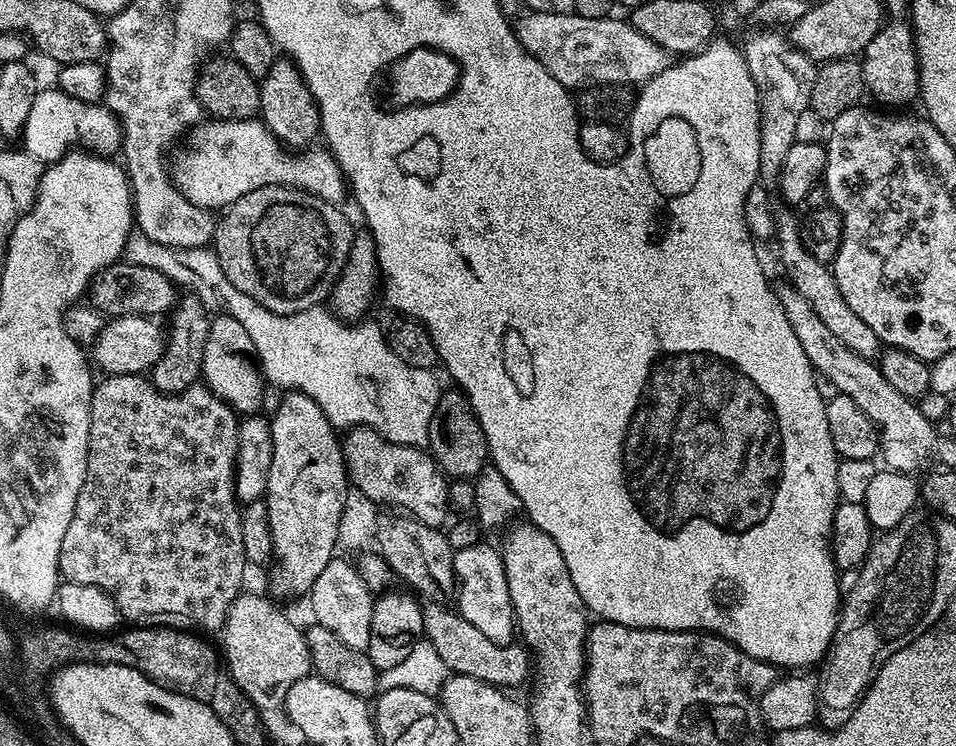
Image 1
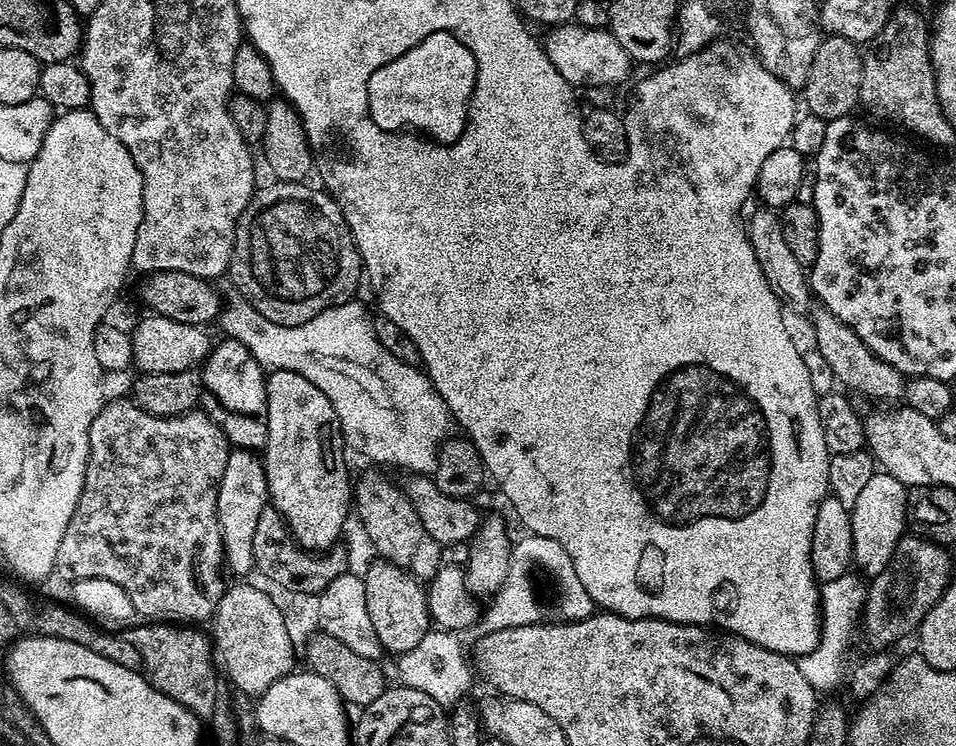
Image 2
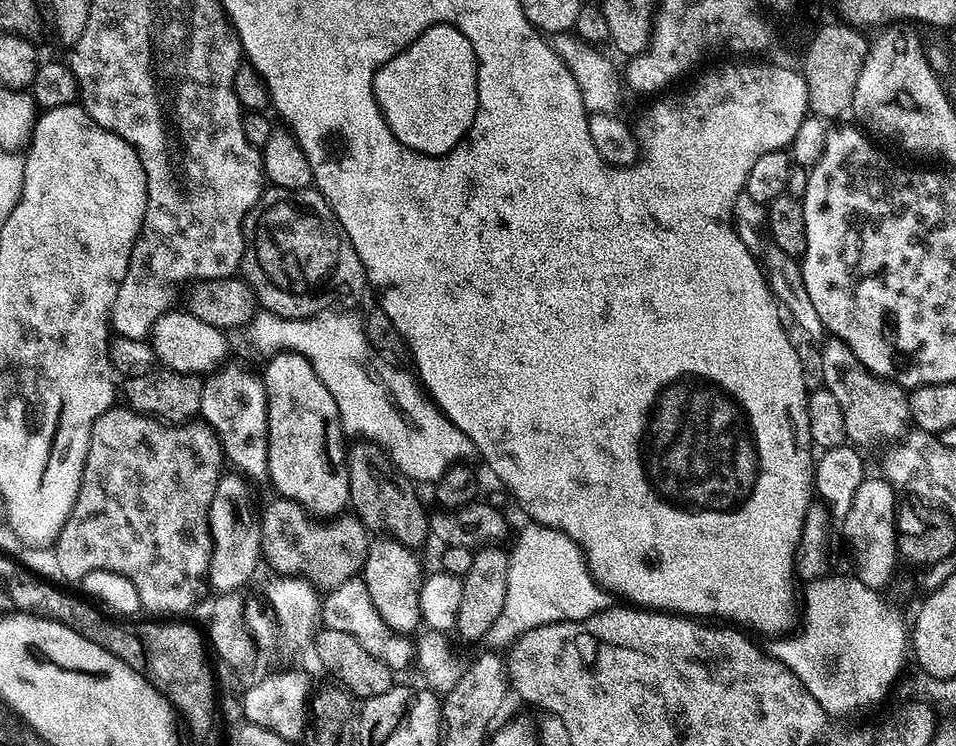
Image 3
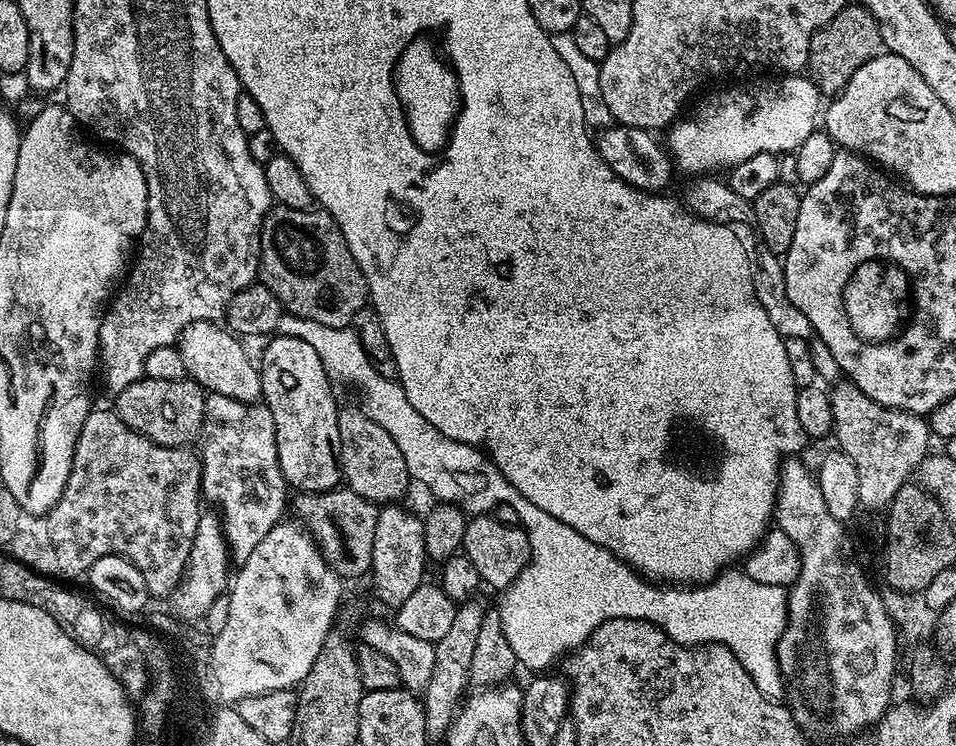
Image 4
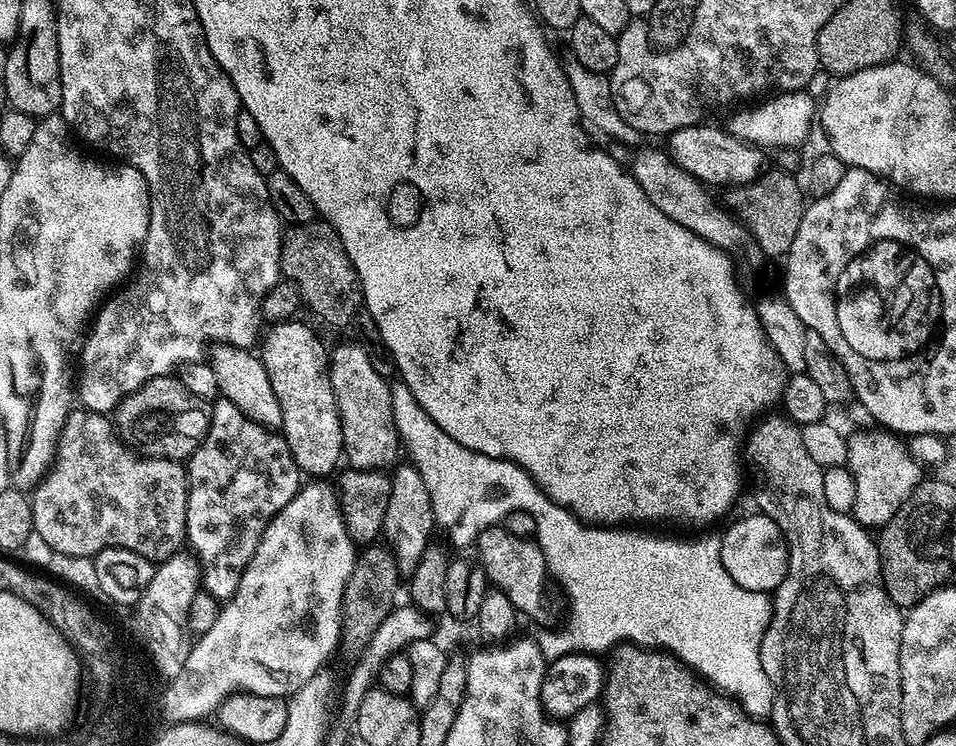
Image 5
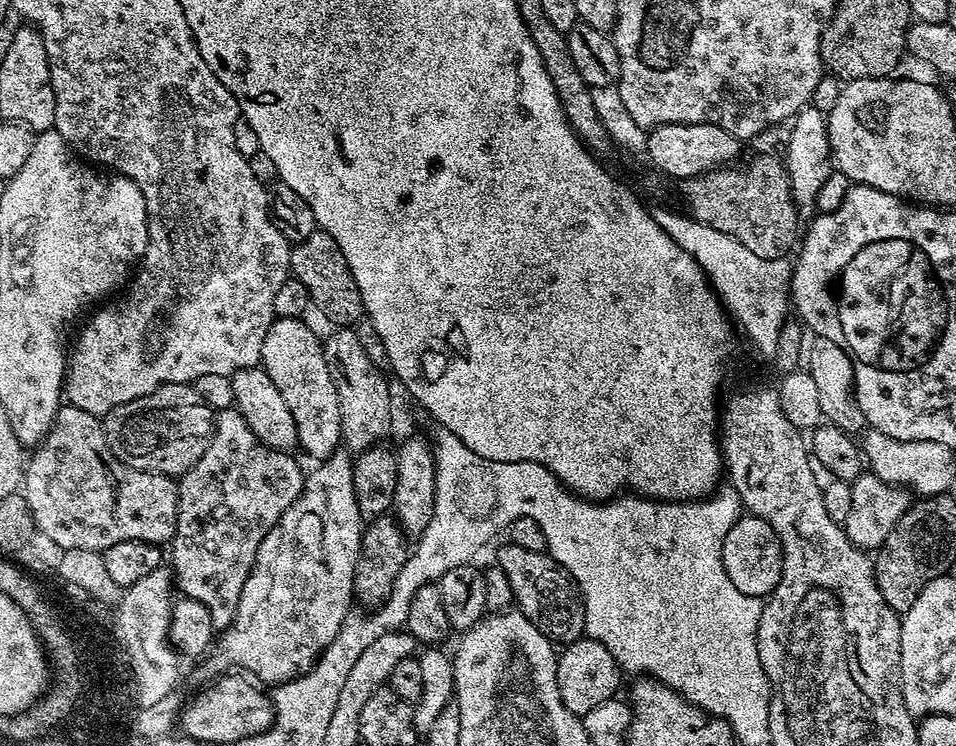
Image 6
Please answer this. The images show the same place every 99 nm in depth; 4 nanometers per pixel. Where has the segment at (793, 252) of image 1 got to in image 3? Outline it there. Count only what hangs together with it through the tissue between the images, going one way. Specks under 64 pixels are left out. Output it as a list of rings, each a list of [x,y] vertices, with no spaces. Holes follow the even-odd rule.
[[[829,339],[823,345],[820,357],[822,358],[823,387],[828,388],[830,394],[834,394],[835,400],[838,401],[838,406],[842,406],[842,418],[846,422],[848,440],[857,449],[876,448],[879,444],[892,446],[904,440],[910,431],[910,421],[912,419],[908,409],[909,393],[905,389],[901,388],[899,384],[894,384],[889,380],[882,380],[873,375],[872,372],[867,372],[862,366],[862,362],[858,362],[858,358],[854,358],[850,348],[838,339]]]

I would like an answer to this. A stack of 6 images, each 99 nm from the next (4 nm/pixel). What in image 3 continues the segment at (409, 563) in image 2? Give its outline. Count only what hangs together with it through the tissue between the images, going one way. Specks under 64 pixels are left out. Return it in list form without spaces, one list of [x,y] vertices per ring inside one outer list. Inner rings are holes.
[[[360,438],[349,443],[346,459],[350,508],[364,521],[365,529],[381,528],[381,533],[402,542],[408,548],[419,549],[419,544],[429,539],[430,516],[424,513],[424,504],[416,493],[417,485],[396,467],[396,463],[379,444],[373,444],[370,440]]]

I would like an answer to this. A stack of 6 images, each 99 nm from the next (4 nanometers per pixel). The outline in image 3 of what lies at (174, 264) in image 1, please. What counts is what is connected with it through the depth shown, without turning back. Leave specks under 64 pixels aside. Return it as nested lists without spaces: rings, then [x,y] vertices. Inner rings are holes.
[[[329,310],[320,316],[291,320],[275,316],[272,312],[261,311],[250,328],[252,344],[258,351],[264,352],[263,354],[302,354],[302,358],[306,358],[314,366],[318,378],[322,378],[322,386],[330,390],[330,398],[334,398],[338,406],[340,427],[349,437],[363,438],[373,444],[379,444],[396,463],[396,467],[413,482],[440,480],[444,473],[459,461],[456,459],[463,454],[464,448],[466,449],[466,434],[462,434],[458,426],[454,426],[444,417],[444,413],[422,391],[411,371],[388,366],[376,356],[375,350],[367,342],[361,317],[352,315],[356,314],[348,310]]]

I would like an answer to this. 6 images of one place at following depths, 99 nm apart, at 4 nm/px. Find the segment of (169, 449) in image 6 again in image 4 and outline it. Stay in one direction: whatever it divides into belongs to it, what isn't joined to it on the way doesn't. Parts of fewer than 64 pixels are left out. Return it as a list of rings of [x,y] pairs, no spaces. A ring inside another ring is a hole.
[[[141,378],[115,393],[114,411],[130,430],[167,448],[183,448],[199,437],[204,426],[205,391],[191,378],[162,381]]]

